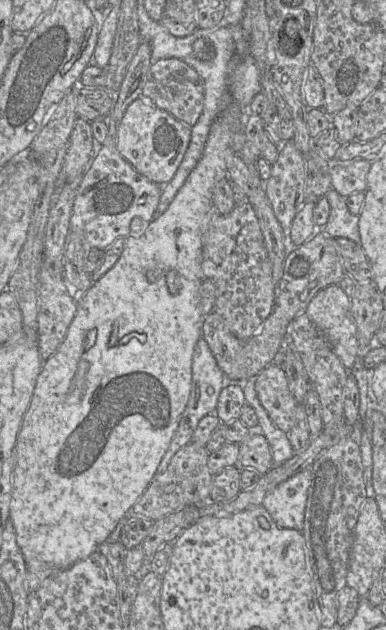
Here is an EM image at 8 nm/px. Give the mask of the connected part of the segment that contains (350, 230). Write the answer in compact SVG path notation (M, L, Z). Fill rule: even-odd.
M330 189L325 197L330 204L331 211L327 223L323 226L323 232L332 238L344 237L360 244L359 216L349 211L346 197L334 189Z

